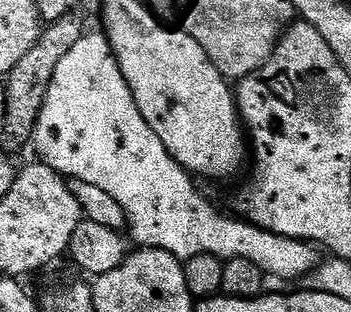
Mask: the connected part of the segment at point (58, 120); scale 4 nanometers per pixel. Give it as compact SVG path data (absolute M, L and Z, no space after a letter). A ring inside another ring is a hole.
M87 31L76 42L76 46L60 59L56 72L52 74L42 109L38 112L38 121L32 133L33 144L38 151L37 159L59 172L63 178L88 182L91 186L105 190L111 198L116 198L126 215L129 239L133 243L135 240L134 244L139 249L168 251L183 262L196 258L196 254L212 254L224 262L248 258L248 262L256 262L256 266L260 266L267 277L274 279L275 276L278 280L301 281L320 263L319 249L315 245L305 240L293 240L265 232L263 228L233 215L225 216L198 193L194 185L195 177L171 158L168 150L164 150L164 142L156 138L152 126L144 122L144 114L140 114L128 82L124 82L124 74L116 62L112 46L101 31Z

